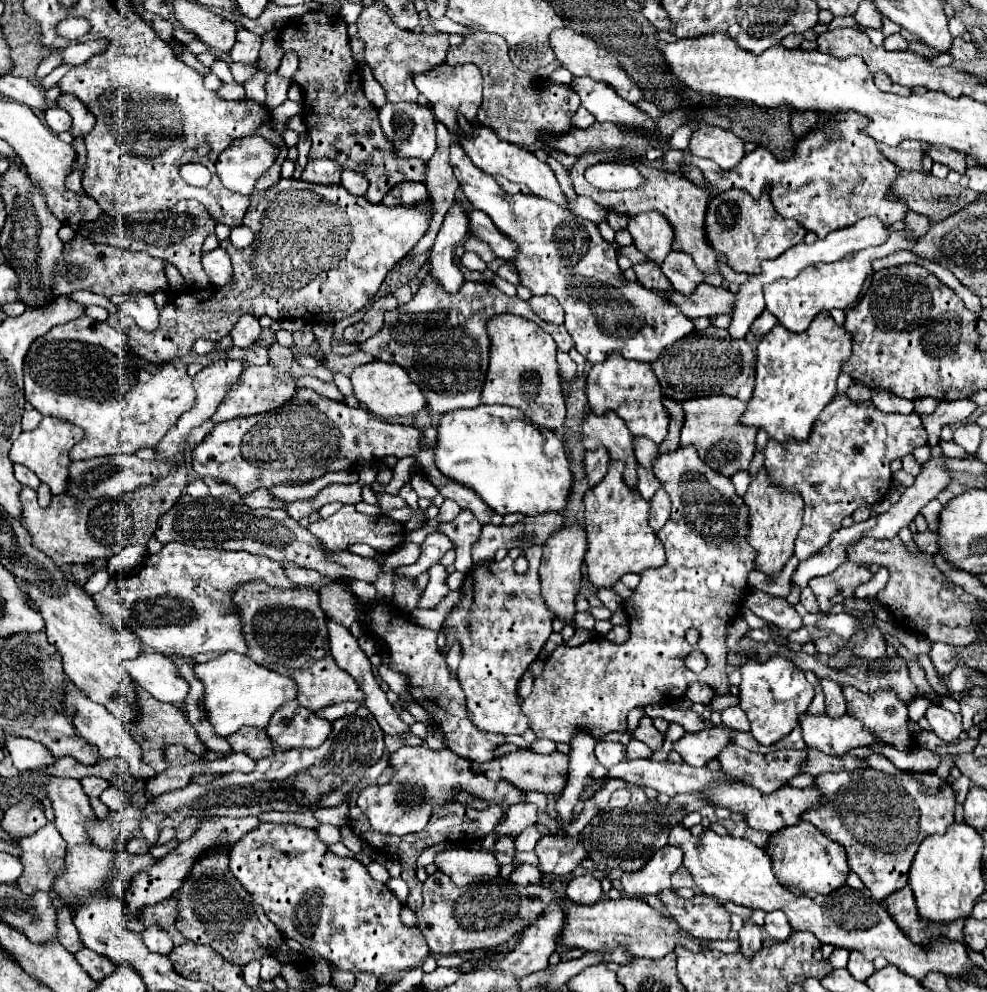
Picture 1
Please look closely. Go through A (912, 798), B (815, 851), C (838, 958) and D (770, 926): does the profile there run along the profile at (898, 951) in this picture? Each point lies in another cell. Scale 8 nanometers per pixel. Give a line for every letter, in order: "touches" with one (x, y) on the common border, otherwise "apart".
A: touches (872, 896)
B: touches (788, 887)
C: touches (843, 947)
D: touches (785, 915)

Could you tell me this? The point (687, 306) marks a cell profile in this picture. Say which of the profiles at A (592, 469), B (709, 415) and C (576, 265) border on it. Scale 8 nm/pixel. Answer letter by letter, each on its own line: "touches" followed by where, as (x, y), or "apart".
A: apart
B: apart
C: touches (677, 307)

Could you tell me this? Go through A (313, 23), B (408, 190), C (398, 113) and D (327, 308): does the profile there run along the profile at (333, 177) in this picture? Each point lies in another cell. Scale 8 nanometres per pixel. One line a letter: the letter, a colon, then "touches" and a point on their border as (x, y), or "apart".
A: touches (327, 158)
B: apart
C: apart
D: touches (319, 182)

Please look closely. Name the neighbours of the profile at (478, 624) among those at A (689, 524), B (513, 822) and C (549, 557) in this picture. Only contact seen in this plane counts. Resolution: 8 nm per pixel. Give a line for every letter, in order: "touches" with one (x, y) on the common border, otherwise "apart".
A: touches (525, 715)
B: apart
C: touches (540, 585)

